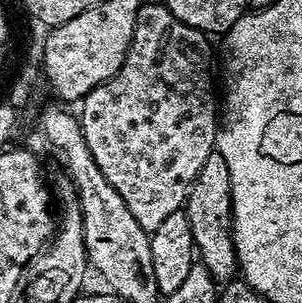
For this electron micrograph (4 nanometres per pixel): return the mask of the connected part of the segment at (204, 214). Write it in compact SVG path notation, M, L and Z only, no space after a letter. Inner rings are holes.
M217 150L205 158L205 166L201 166L201 174L197 174L187 195L185 211L189 230L193 230L198 263L206 266L216 285L222 286L236 279L235 243L231 233L231 179L229 166L225 166L225 158L221 158Z

